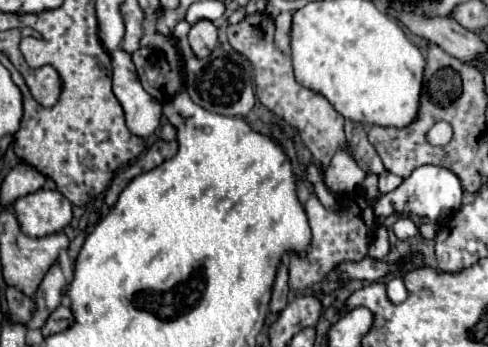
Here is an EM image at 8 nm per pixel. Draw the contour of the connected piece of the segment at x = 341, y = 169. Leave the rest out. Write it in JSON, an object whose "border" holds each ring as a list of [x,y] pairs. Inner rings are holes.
{"border":[[[338,149],[324,171],[324,181],[330,193],[338,197],[342,193],[358,191],[364,181],[364,175],[366,173],[356,165],[354,157],[346,149]]]}

